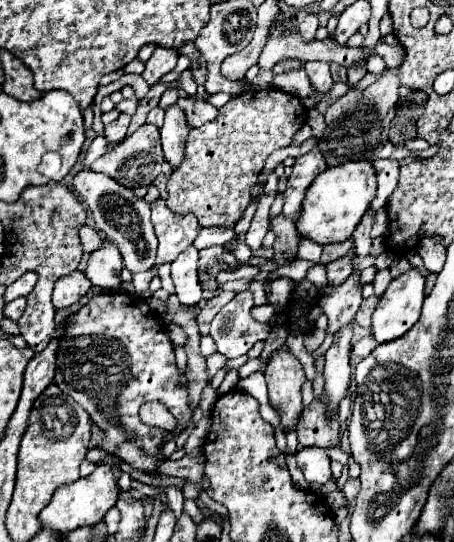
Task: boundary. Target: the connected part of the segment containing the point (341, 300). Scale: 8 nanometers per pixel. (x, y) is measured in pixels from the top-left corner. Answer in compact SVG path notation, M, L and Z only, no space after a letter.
M360 269L352 271L352 277L348 277L342 285L332 287L330 291L322 291L318 297L318 305L322 307L322 311L328 315L328 333L336 333L338 329L342 329L344 325L350 325L354 321L354 315L358 311L362 303L362 283L360 283Z

